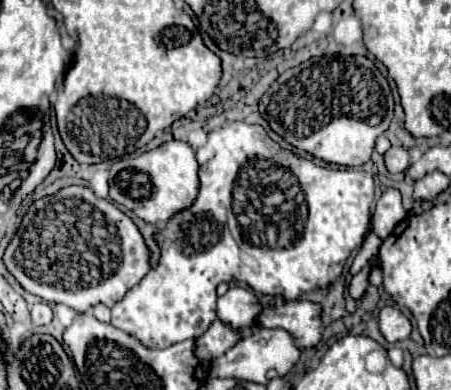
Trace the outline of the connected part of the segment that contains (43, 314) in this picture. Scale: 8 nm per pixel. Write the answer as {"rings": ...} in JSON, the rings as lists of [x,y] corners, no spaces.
{"rings":[[[38,302],[34,308],[32,308],[32,318],[36,324],[48,324],[52,320],[52,310],[48,304],[44,302]]]}

